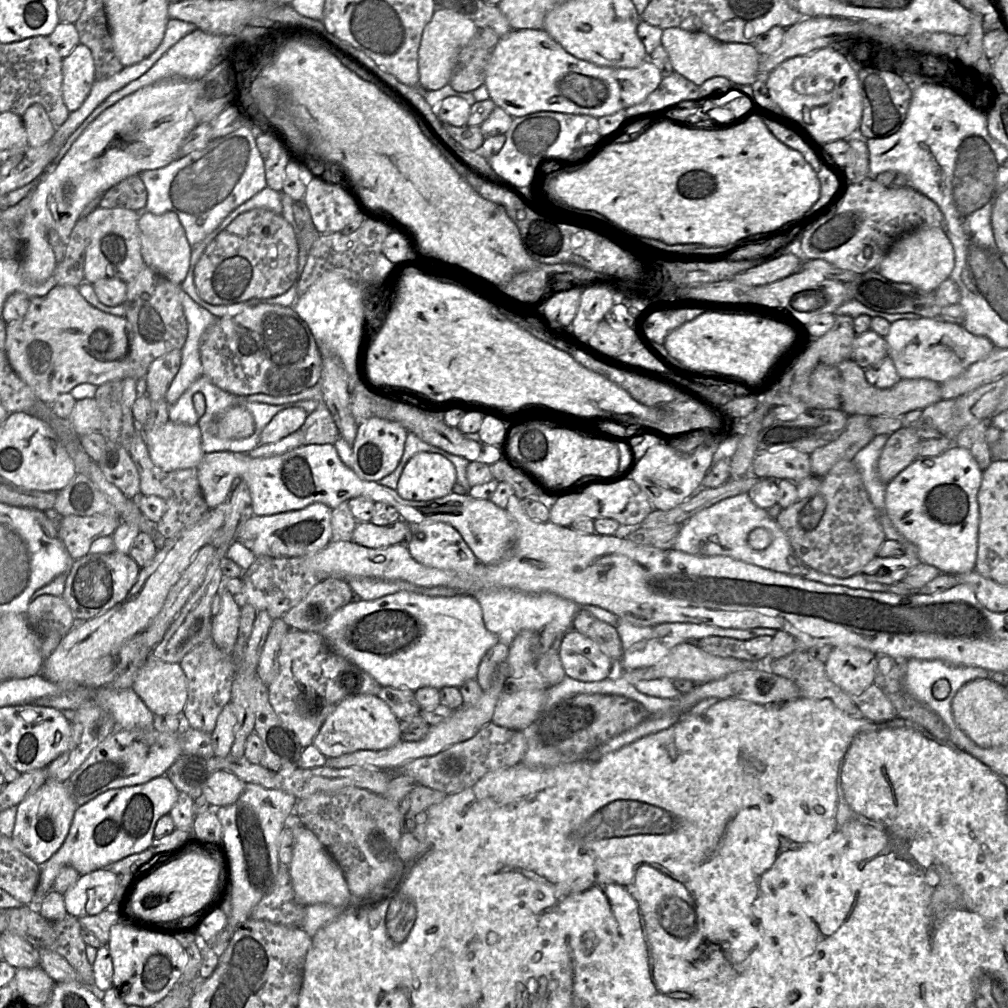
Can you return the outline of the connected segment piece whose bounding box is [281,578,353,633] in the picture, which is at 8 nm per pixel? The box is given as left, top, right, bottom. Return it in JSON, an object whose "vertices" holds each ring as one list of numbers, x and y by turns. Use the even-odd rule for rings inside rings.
{"vertices":[[326,578,281,618,291,629,320,633,338,609,352,602,352,597,353,590,346,580]]}

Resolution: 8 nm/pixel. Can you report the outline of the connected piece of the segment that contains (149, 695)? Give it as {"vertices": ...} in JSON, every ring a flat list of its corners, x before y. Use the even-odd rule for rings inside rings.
{"vertices":[[149,657,135,675,133,691,154,715,182,714,187,700,187,679,179,663,167,663]]}

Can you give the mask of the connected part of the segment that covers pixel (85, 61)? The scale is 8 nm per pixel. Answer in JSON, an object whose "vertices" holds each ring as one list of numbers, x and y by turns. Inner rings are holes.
{"vertices":[[79,43,62,60,62,95,69,112,81,107,95,82,95,65,90,49]]}

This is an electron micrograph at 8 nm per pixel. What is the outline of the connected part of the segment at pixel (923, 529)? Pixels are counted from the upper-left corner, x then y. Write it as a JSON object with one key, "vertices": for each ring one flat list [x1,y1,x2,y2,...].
{"vertices":[[953,445,932,457,918,458,901,471,886,486,885,508,895,528,915,545,921,563,929,564,942,574,963,574,975,570,978,549,979,507,978,491,983,471,973,455]]}

